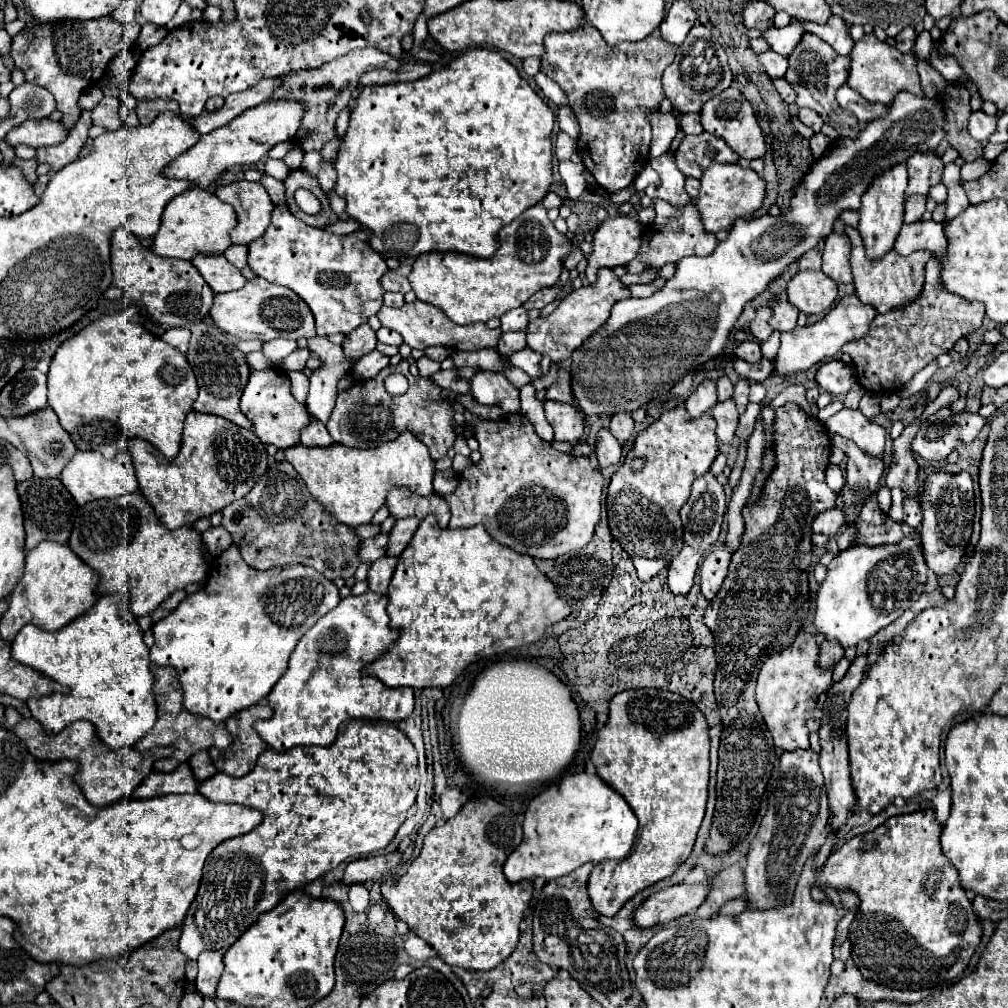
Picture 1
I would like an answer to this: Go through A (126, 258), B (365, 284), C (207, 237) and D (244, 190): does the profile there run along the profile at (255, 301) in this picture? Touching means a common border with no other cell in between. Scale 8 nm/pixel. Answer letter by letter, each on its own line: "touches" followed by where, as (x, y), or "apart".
A: touches (211, 305)
B: touches (296, 293)
C: apart
D: apart

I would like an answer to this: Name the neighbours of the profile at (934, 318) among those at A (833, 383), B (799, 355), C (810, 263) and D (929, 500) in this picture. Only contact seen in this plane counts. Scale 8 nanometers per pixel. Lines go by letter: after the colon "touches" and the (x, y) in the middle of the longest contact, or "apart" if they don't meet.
A: touches (855, 372)
B: touches (863, 337)
C: apart
D: apart

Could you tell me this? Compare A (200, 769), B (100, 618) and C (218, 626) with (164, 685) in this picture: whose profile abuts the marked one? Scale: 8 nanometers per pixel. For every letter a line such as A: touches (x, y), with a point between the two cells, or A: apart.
A: touches (196, 752)
B: touches (154, 697)
C: touches (182, 694)

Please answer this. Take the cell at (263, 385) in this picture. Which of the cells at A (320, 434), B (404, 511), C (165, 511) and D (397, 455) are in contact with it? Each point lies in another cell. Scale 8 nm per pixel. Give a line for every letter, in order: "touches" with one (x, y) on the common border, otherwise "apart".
A: touches (302, 430)
B: apart
C: touches (258, 437)
D: touches (292, 445)

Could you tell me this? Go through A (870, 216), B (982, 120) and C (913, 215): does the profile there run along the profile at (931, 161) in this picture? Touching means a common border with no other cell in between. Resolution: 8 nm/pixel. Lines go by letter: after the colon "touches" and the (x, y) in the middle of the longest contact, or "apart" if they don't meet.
A: touches (907, 179)
B: apart
C: touches (917, 194)

